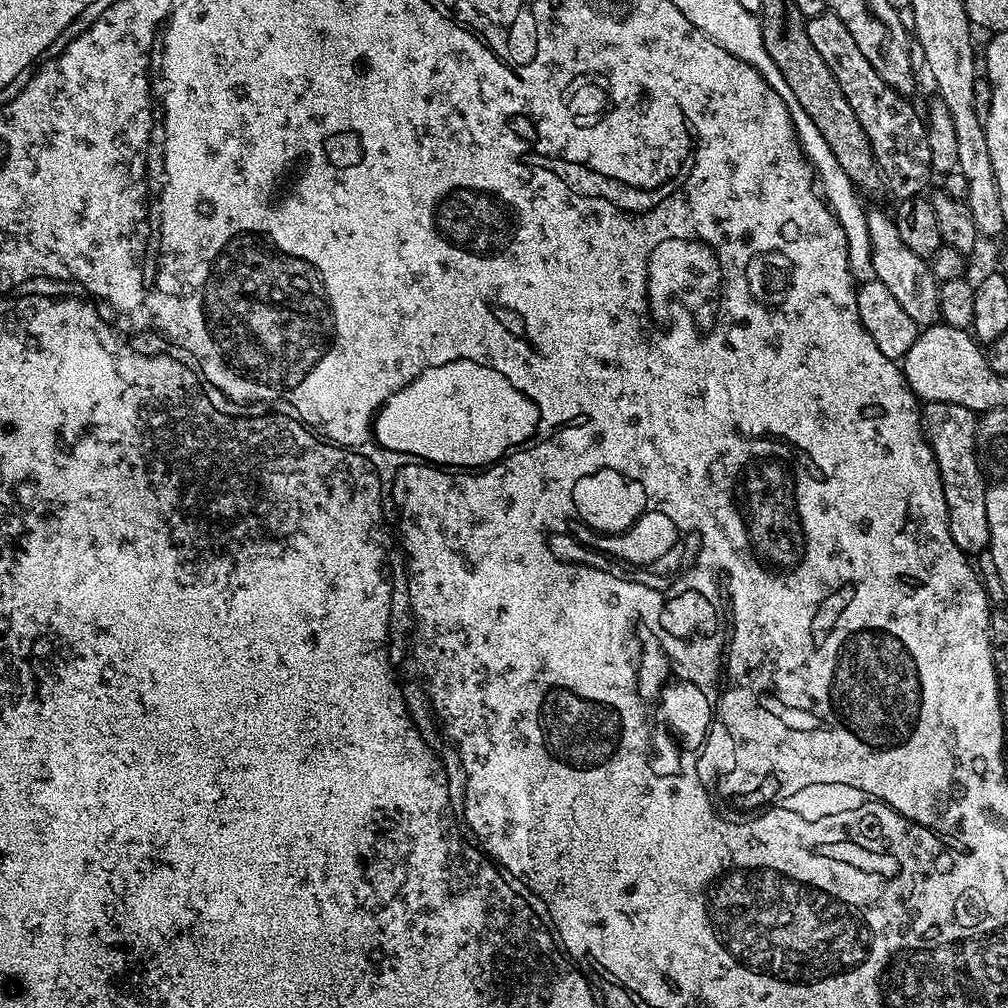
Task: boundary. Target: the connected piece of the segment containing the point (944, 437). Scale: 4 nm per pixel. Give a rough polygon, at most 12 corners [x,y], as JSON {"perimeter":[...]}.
{"perimeter":[[925,403],[950,538],[965,554],[990,542],[977,413]]}

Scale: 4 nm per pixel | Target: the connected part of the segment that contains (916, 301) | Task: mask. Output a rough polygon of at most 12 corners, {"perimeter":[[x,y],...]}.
{"perimeter":[[866,213],[875,279],[917,326],[940,320],[940,284],[895,219]]}

